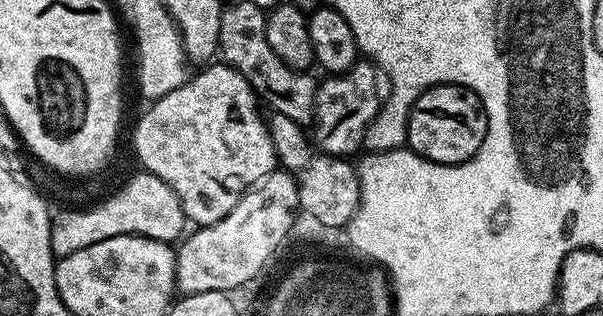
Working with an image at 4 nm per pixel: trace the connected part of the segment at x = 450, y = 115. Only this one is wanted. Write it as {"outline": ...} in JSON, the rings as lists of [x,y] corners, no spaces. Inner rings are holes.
{"outline":[[[438,84],[430,86],[417,97],[409,114],[405,137],[408,149],[414,150],[419,156],[439,164],[459,164],[481,151],[488,127],[485,107],[477,99],[476,92],[464,86]]]}

